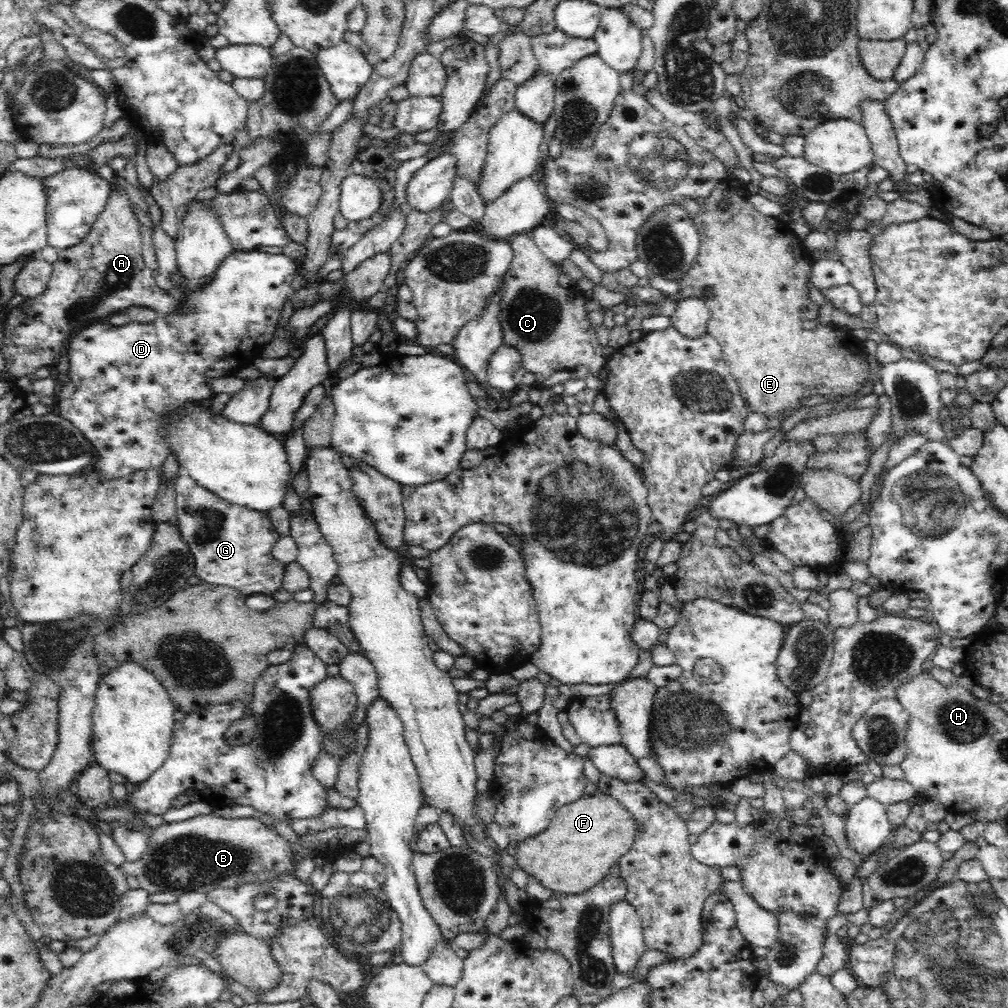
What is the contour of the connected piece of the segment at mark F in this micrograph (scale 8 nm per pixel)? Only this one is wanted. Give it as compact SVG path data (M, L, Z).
M597 791L560 807L548 828L516 846L516 864L554 893L575 895L598 884L608 876L610 867L630 852L637 822L613 796Z

